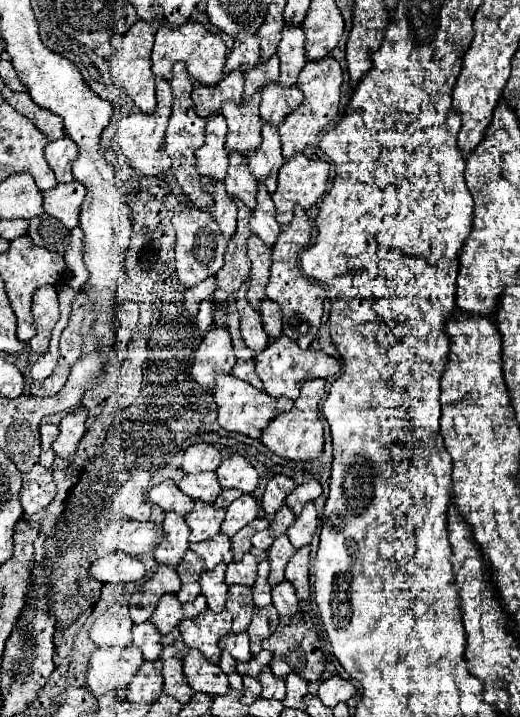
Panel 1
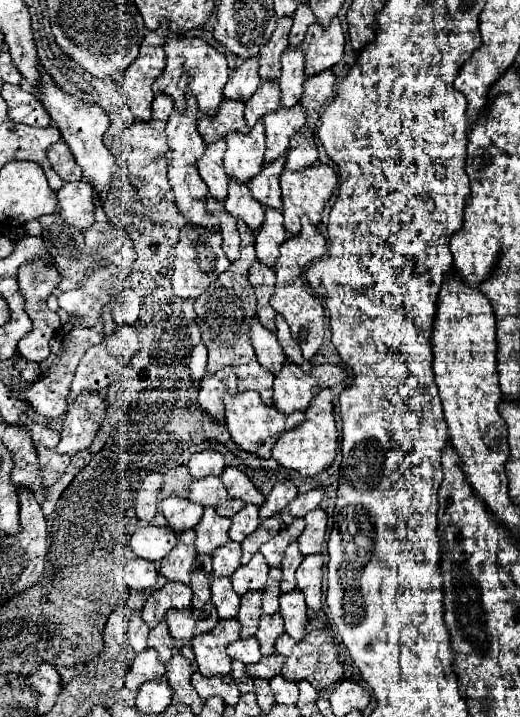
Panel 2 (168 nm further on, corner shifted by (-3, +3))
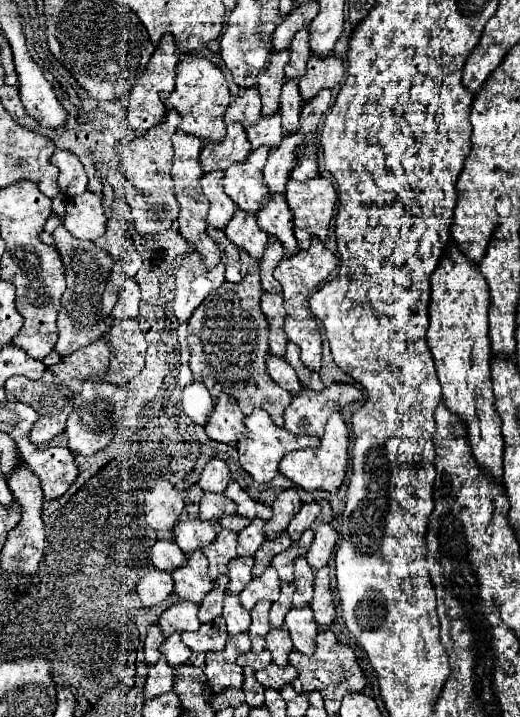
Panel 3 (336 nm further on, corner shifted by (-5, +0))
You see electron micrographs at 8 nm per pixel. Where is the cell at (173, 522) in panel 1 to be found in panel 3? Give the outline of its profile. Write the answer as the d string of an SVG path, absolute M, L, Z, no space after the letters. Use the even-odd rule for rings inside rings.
M198 550L196 554L188 556L188 566L174 570L174 592L180 600L202 604L204 596L212 590L212 580L208 576L208 560Z

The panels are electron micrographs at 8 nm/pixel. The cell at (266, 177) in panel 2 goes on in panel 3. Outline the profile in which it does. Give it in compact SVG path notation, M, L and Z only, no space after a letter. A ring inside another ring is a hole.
M284 196L270 198L268 206L264 206L264 210L260 210L256 220L268 236L274 236L282 242L282 246L286 248L288 254L298 252L298 242L294 238L294 218L292 218L292 212L290 212Z

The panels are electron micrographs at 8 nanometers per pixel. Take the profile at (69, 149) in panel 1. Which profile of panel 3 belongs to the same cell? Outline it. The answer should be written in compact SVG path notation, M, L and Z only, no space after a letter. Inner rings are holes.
M56 150L50 162L60 168L60 178L58 178L58 188L64 196L76 196L86 192L88 178L82 168L82 162L68 150Z

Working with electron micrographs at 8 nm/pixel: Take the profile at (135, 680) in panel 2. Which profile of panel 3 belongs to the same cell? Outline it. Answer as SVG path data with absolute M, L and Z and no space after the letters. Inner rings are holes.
M162 656L158 660L158 664L150 666L150 670L148 670L148 678L146 678L146 686L144 686L144 696L146 696L146 700L158 698L158 696L170 692L172 686L174 686L174 668Z

